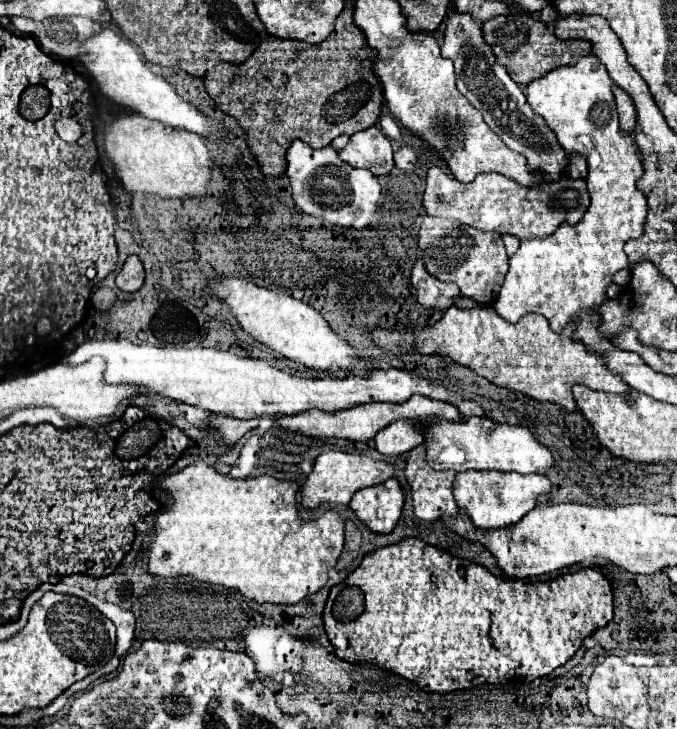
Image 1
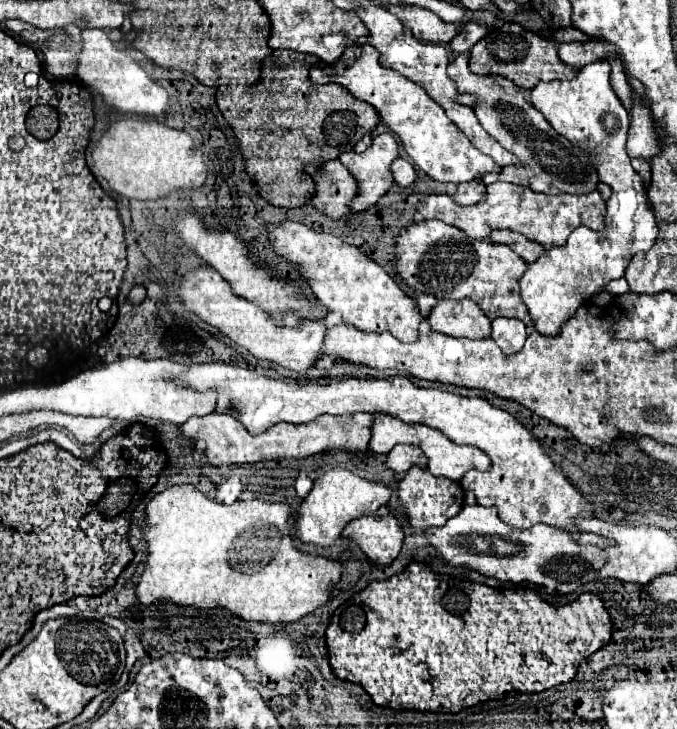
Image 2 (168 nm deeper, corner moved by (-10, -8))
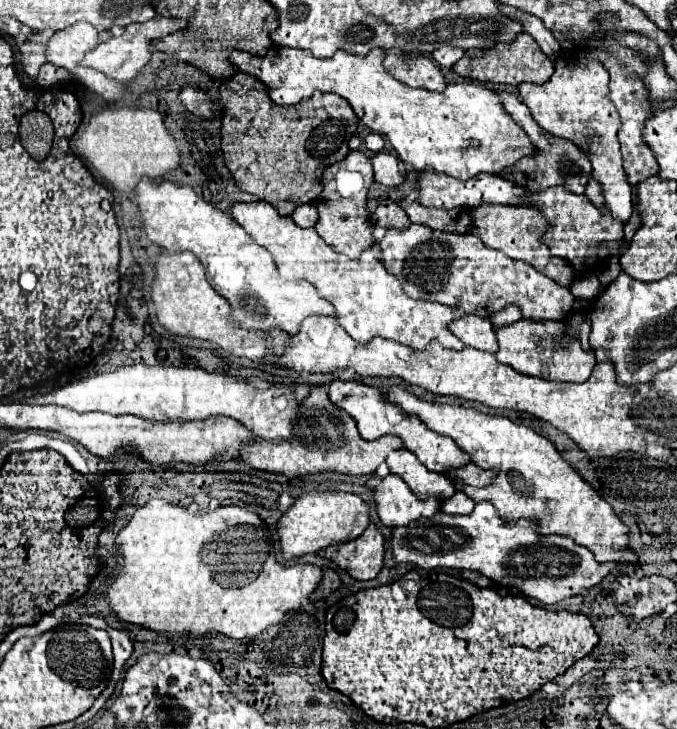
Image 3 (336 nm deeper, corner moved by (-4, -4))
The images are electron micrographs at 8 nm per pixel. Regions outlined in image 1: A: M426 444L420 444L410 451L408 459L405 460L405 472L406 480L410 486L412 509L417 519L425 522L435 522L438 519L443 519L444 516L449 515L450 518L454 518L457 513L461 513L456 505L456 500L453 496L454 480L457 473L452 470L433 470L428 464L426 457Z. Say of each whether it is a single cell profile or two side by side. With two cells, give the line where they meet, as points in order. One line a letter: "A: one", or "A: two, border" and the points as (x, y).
A: one

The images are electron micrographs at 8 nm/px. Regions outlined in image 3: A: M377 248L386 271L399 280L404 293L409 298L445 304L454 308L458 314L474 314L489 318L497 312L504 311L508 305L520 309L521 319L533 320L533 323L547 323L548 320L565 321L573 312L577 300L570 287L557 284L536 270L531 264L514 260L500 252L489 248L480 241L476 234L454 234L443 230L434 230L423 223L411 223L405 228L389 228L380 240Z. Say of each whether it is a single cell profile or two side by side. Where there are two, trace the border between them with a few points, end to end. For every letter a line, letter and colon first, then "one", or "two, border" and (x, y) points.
A: one

